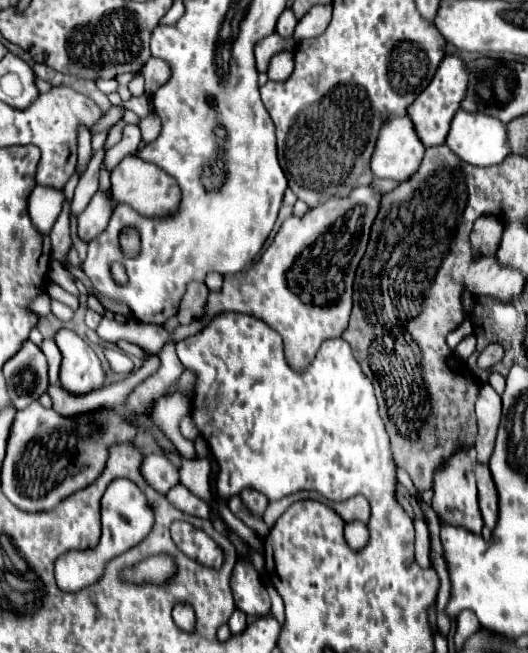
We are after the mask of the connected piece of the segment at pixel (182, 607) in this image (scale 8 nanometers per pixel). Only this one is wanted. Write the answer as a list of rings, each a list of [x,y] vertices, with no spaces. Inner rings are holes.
[[[176,604],[172,610],[172,618],[182,630],[194,630],[196,618],[194,618],[194,608],[190,604]]]

